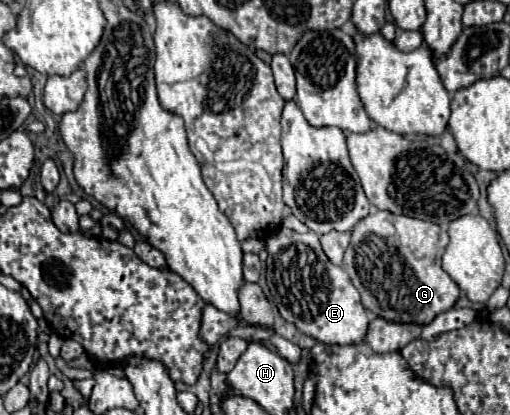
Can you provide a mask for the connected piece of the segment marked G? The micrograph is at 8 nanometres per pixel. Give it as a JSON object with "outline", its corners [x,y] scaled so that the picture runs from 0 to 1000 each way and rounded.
{"outline":[[[731,508],[692,547],[688,586],[673,624],[673,648],[684,658],[692,687],[708,706],[712,740],[731,759],[743,754],[743,764],[767,764],[771,773],[841,778],[857,754],[884,745],[904,706],[896,682],[865,648],[865,614],[876,586],[880,566],[857,537],[810,528],[798,518],[775,518],[767,508]]]}

